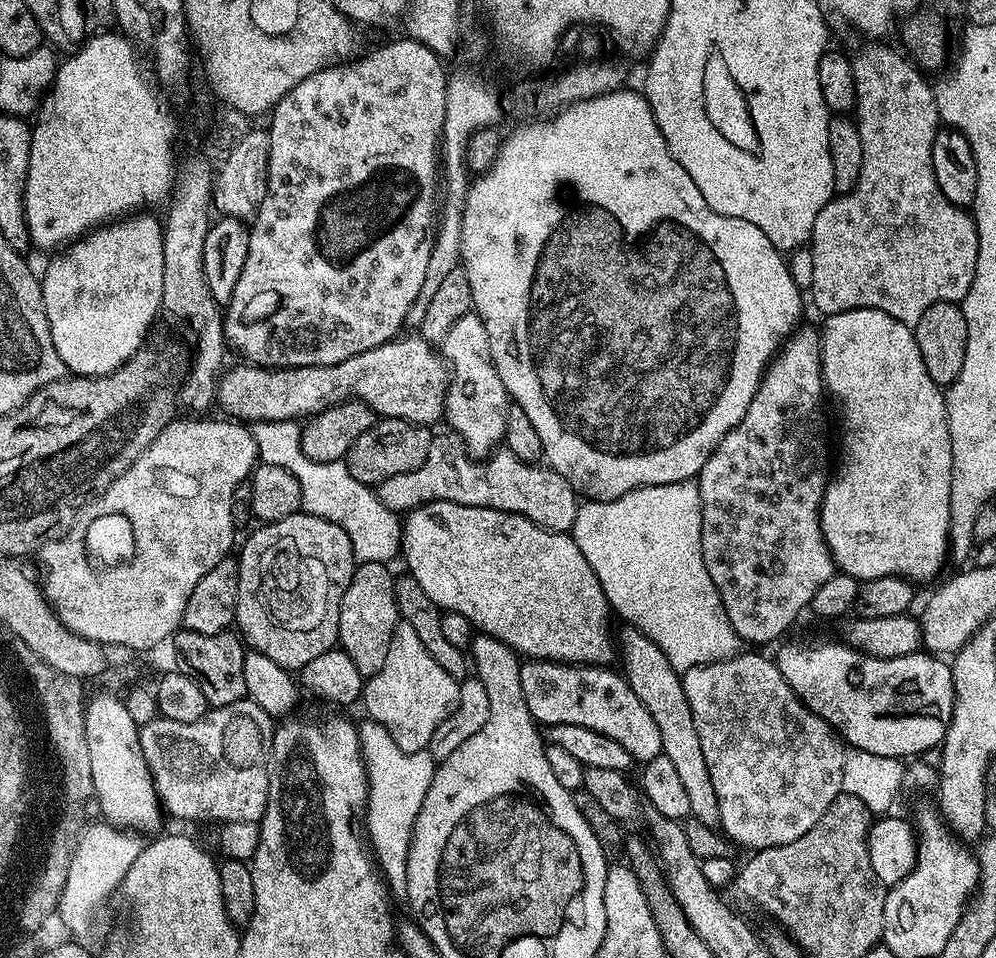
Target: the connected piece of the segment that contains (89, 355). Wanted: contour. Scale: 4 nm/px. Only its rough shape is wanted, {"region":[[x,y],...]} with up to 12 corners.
{"region":[[117,218],[42,276],[72,376],[145,347],[164,301],[164,228]]}

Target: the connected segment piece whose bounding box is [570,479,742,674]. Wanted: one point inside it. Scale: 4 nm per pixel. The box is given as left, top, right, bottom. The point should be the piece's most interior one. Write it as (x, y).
(652, 535)

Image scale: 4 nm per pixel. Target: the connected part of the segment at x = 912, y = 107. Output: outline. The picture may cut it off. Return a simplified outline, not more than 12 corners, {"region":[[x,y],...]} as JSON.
{"region":[[851,57],[854,190],[814,218],[812,304],[915,326],[964,299],[967,207],[934,178],[933,85]]}

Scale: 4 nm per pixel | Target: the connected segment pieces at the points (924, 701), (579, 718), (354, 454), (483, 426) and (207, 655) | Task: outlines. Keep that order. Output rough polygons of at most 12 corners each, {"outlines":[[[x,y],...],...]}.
{"outlines":[[[784,644],[782,678],[845,745],[919,757],[954,710],[947,659]],[[525,659],[537,725],[586,726],[633,761],[664,743],[623,675]],[[377,419],[346,463],[358,482],[418,470],[431,427]],[[475,310],[442,342],[443,419],[474,458],[501,447],[510,397]],[[235,631],[175,633],[185,669],[212,708],[247,697]]]}

